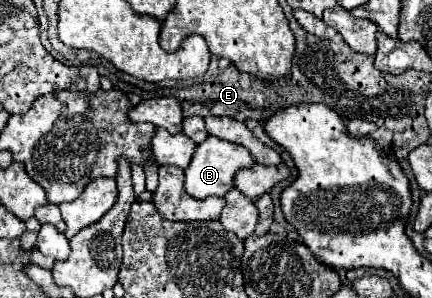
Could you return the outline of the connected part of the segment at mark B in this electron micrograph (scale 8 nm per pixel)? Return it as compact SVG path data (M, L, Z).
M208 136L204 142L200 142L196 146L196 152L188 164L188 168L184 170L184 186L186 192L198 200L208 198L208 196L224 196L234 184L232 178L240 168L248 168L254 164L254 158L250 156L250 152L238 144L232 144L228 140L220 140L220 138L212 138Z

